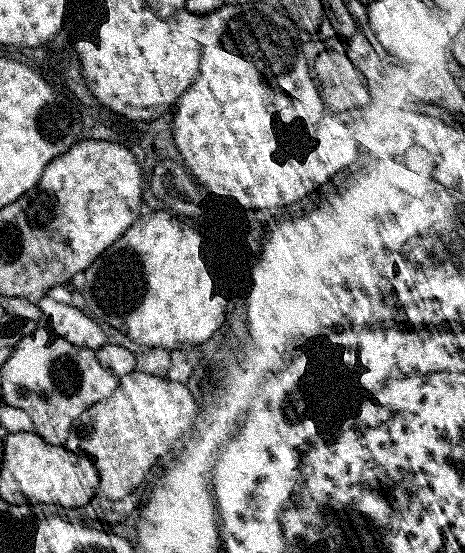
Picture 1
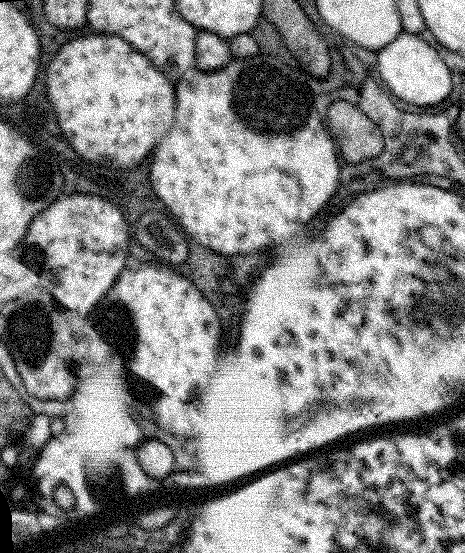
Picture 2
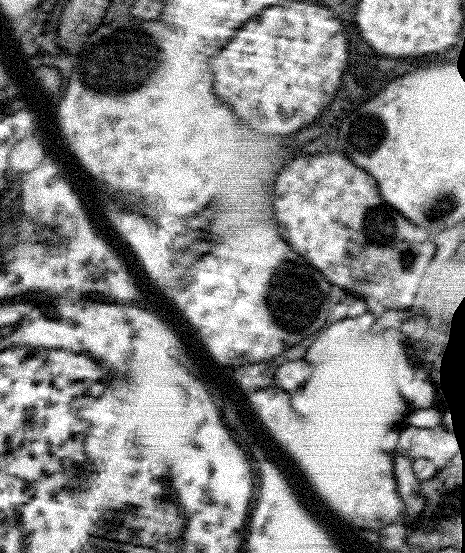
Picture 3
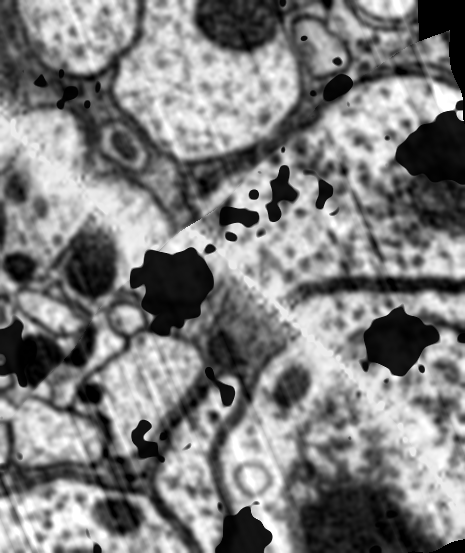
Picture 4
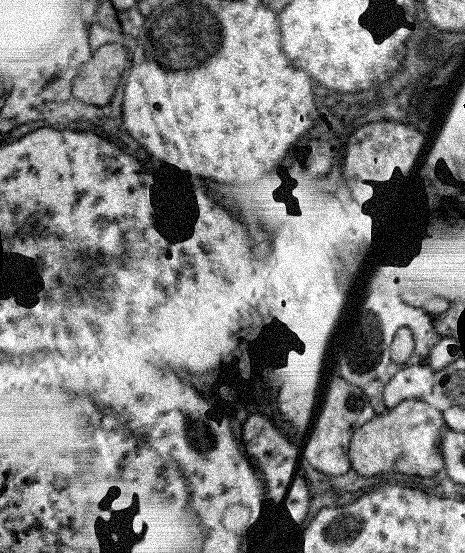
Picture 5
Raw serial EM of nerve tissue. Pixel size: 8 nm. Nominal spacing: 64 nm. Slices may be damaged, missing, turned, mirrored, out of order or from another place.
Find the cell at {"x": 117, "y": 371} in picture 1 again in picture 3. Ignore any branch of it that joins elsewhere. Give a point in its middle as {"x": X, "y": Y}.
{"x": 293, "y": 375}

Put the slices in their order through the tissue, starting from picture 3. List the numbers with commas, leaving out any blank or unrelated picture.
3, 1, 2, 4, 5

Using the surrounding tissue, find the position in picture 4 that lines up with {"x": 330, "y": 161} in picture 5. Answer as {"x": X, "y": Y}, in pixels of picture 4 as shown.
{"x": 100, "y": 144}

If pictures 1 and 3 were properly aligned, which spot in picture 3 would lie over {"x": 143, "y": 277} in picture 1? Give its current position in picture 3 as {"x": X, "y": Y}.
{"x": 272, "y": 290}

